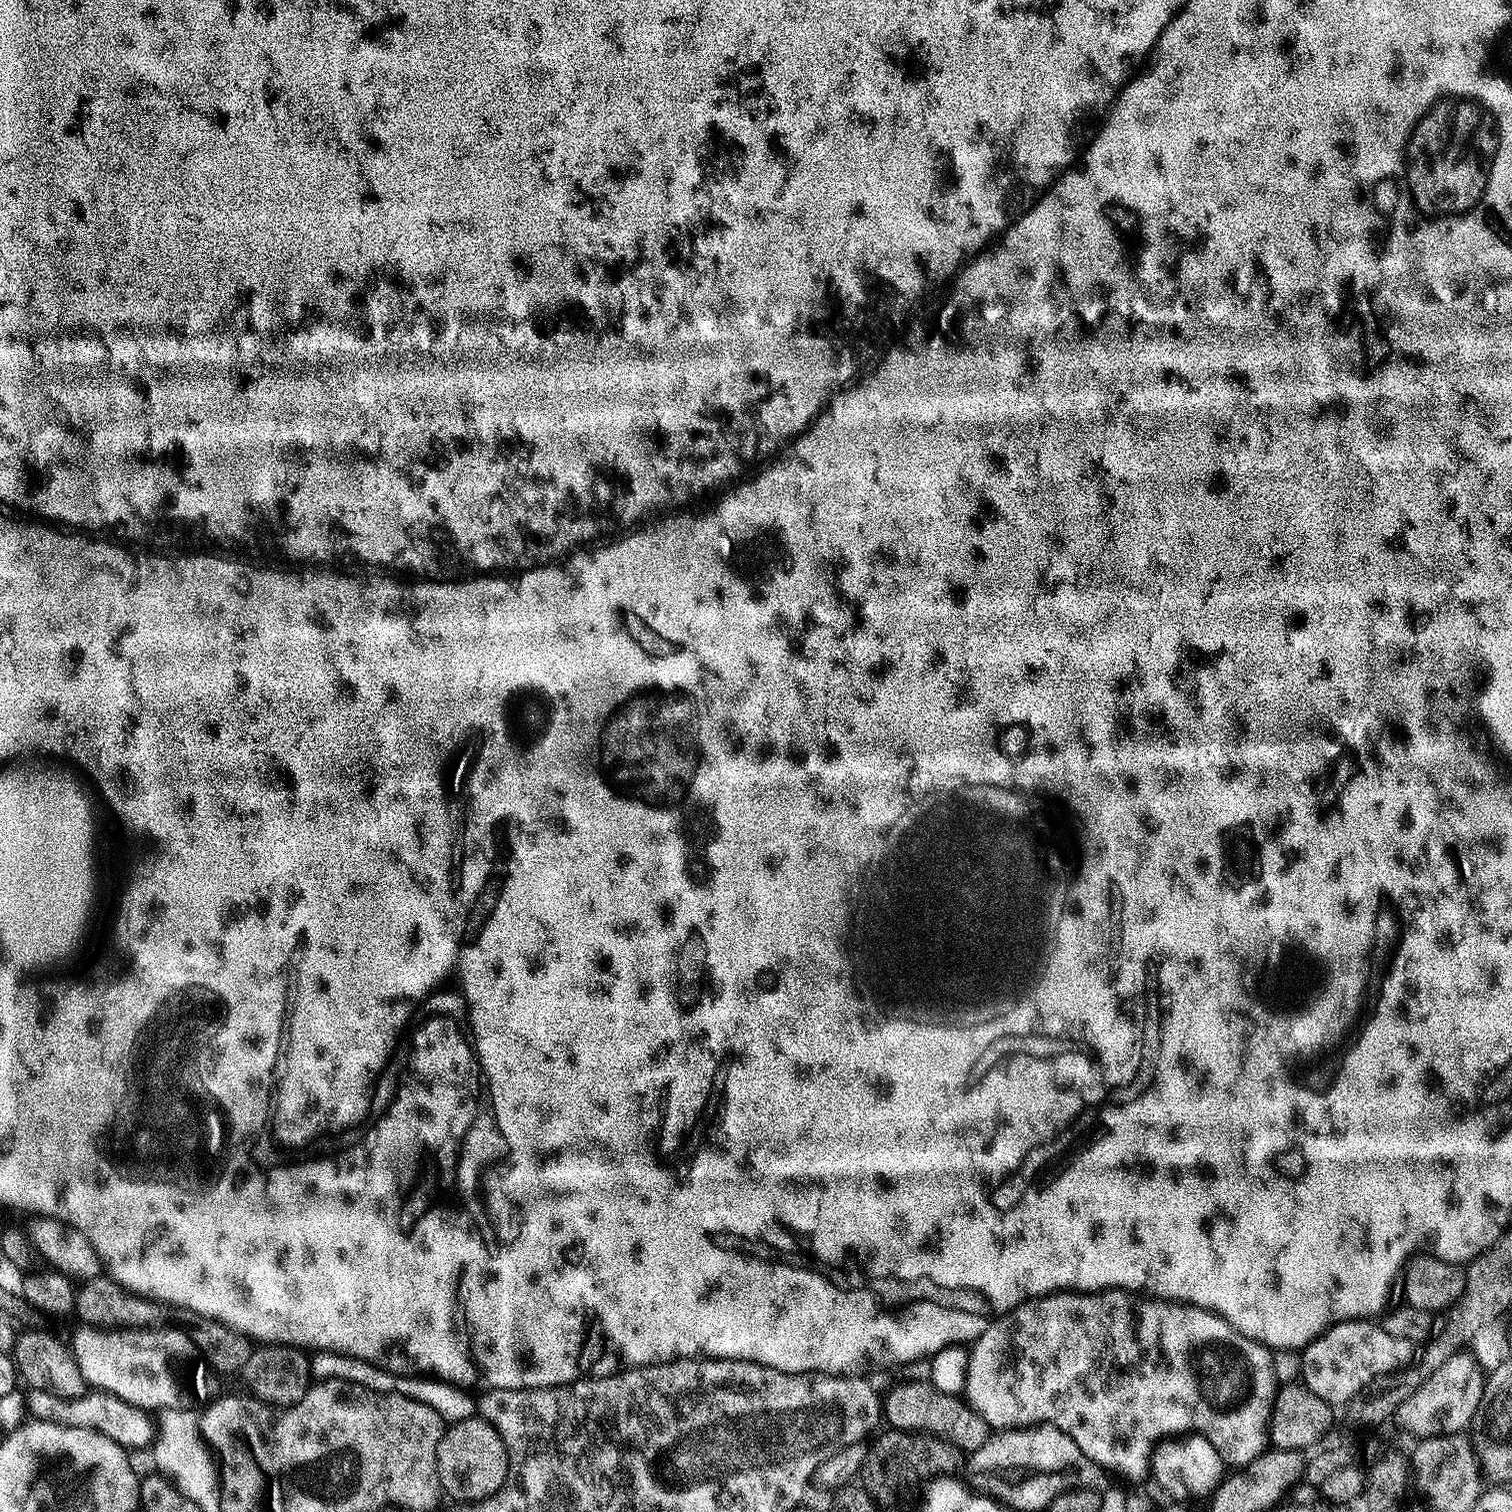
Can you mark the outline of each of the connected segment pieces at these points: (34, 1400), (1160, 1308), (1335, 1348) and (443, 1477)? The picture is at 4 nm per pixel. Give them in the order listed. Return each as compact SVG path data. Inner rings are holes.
M31 1389L26 1396L26 1408L35 1419L42 1422L54 1422L58 1426L74 1426L82 1430L94 1430L98 1434L106 1434L115 1444L120 1444L125 1450L132 1448L147 1449L153 1443L158 1431L147 1411L138 1406L130 1406L130 1402L122 1402L109 1392L86 1390L80 1396L62 1398L58 1394L50 1394L46 1390Z
M1101 1290L1058 1292L1050 1296L1040 1296L1036 1300L1027 1300L1025 1304L1019 1304L1004 1316L997 1316L994 1323L971 1345L968 1355L968 1378L964 1383L963 1395L973 1410L985 1420L989 1429L1007 1430L1021 1426L1052 1424L1064 1432L1065 1437L1074 1445L1075 1451L1081 1452L1084 1460L1093 1460L1109 1473L1117 1472L1120 1476L1140 1480L1149 1475L1152 1449L1161 1440L1175 1437L1177 1434L1195 1433L1204 1436L1206 1442L1210 1442L1210 1446L1218 1450L1225 1465L1243 1466L1254 1462L1254 1458L1266 1451L1266 1445L1269 1443L1268 1419L1272 1417L1272 1403L1276 1401L1277 1391L1272 1352L1263 1344L1254 1342L1231 1328L1221 1316L1207 1312L1204 1308L1196 1308L1192 1304L1158 1300L1123 1290Z
M1347 1320L1328 1328L1317 1340L1310 1341L1302 1350L1300 1371L1304 1387L1333 1406L1347 1405L1365 1388L1375 1385L1389 1372L1413 1363L1414 1345L1402 1338L1386 1334L1379 1323L1368 1320Z
M481 1416L449 1425L439 1442L436 1461L441 1491L459 1503L492 1496L502 1487L508 1473L505 1444L496 1428Z

